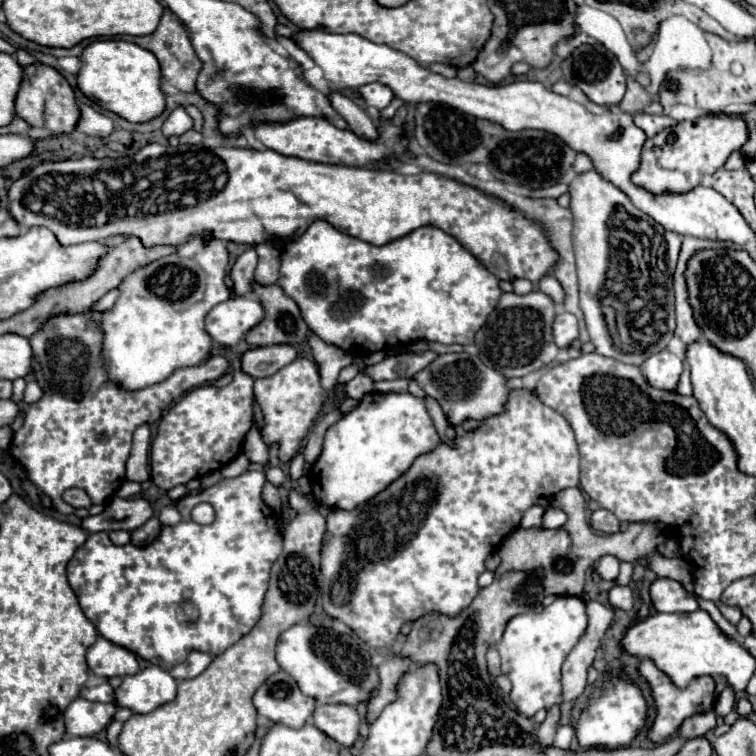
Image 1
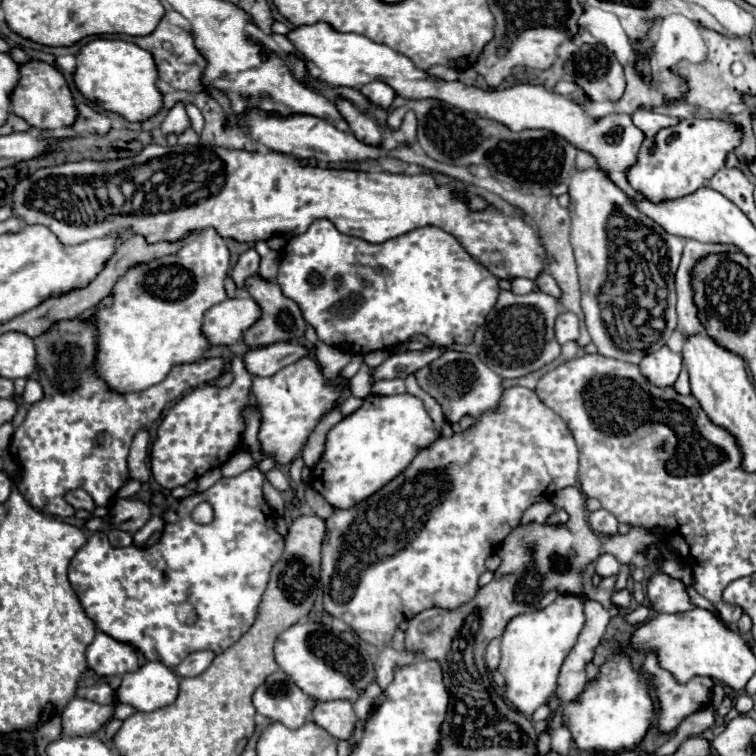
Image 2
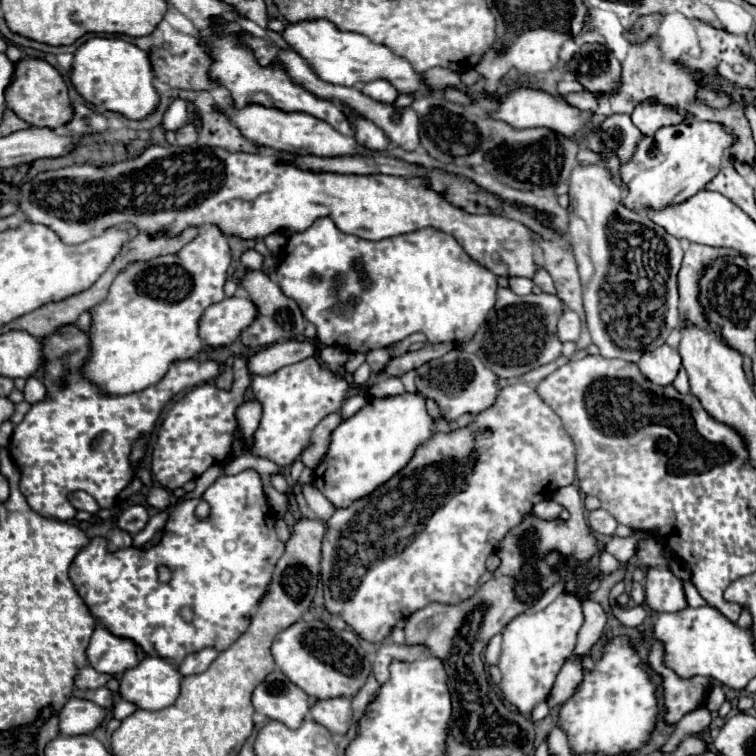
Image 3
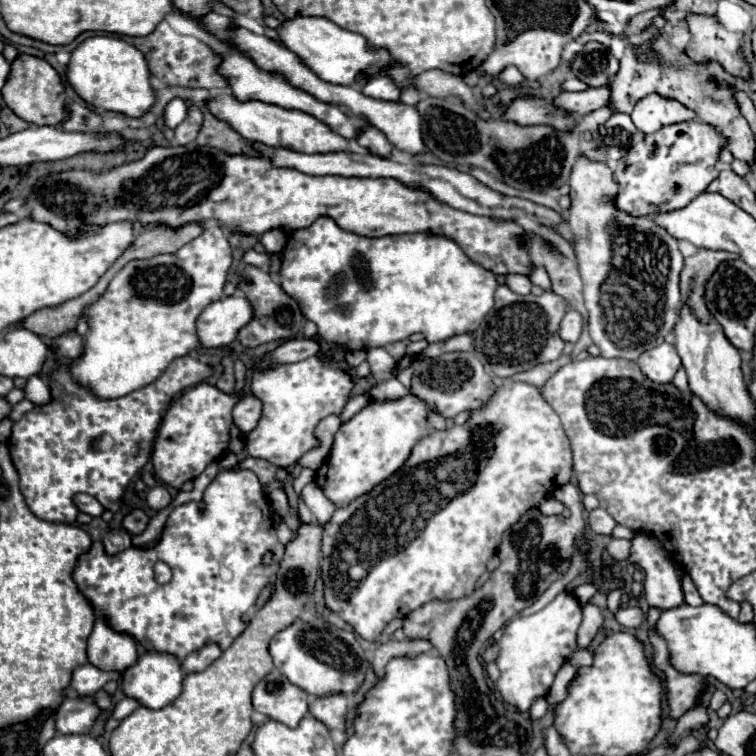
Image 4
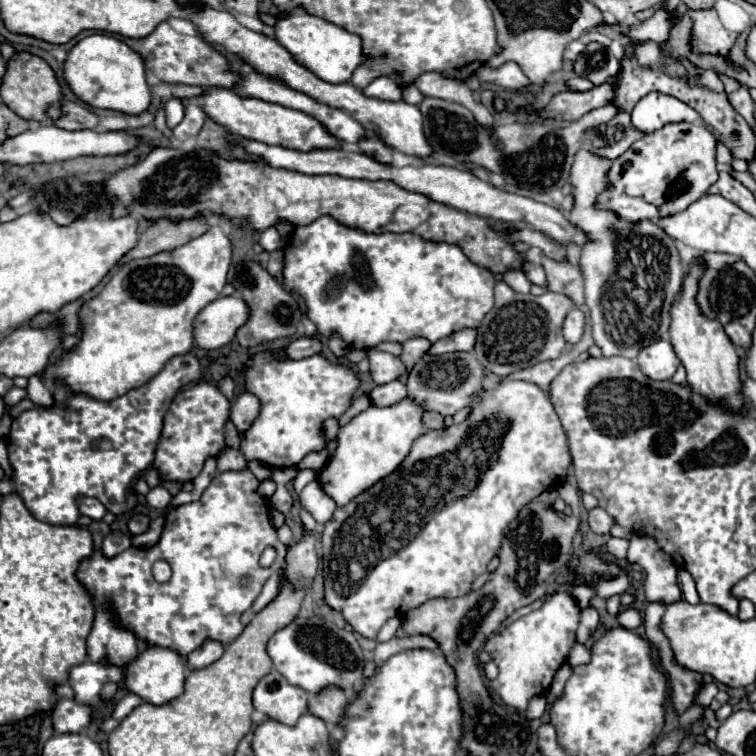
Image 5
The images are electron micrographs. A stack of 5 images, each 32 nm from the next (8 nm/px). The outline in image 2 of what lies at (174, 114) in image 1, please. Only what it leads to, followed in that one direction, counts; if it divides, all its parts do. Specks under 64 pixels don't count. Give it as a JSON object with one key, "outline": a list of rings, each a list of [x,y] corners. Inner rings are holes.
{"outline":[[[176,102],[176,104],[170,108],[170,112],[166,114],[160,130],[162,130],[164,134],[170,134],[170,132],[180,134],[180,132],[184,132],[188,126],[190,126],[190,118],[188,118],[188,114],[186,114],[186,106],[184,106],[184,102]]]}

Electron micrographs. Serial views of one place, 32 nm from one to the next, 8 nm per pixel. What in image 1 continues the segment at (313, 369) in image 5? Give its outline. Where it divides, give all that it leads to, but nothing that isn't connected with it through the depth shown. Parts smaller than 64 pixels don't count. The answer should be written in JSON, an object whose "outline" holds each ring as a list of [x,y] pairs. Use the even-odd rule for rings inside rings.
{"outline":[[[296,358],[274,376],[254,380],[254,396],[264,416],[264,426],[260,432],[262,440],[268,448],[278,444],[278,458],[282,464],[286,464],[300,452],[300,444],[304,442],[308,430],[314,426],[324,404],[332,398],[332,392],[322,388],[320,372],[314,360]]]}

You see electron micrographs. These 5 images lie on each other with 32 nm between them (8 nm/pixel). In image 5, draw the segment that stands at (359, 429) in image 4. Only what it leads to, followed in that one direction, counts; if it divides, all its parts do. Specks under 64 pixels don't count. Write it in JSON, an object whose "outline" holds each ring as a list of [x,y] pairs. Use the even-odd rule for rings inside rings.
{"outline":[[[404,398],[402,402],[388,408],[370,406],[368,410],[360,412],[352,422],[342,426],[338,432],[338,450],[318,476],[324,492],[334,498],[338,506],[344,506],[378,480],[392,474],[408,456],[414,440],[426,432],[422,424],[422,414],[424,410],[420,406]]]}

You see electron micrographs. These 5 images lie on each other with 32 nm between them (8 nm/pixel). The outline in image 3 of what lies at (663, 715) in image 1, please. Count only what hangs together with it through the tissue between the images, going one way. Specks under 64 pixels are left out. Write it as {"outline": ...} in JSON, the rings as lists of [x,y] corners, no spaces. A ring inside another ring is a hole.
{"outline":[[[652,640],[652,654],[648,658],[648,666],[662,676],[666,722],[676,724],[684,714],[704,704],[704,698],[710,690],[710,680],[704,676],[692,676],[688,680],[680,680],[676,672],[664,666],[664,646],[658,640]]]}

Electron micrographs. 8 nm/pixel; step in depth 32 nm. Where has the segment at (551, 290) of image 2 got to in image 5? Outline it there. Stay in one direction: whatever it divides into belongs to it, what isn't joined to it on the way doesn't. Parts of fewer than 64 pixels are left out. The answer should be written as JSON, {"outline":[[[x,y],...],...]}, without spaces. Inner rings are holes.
{"outline":[[[522,262],[522,272],[528,276],[528,280],[530,280],[532,284],[546,286],[546,276],[544,276],[544,270],[542,270],[542,266],[538,266],[538,264],[532,264],[532,262]]]}

